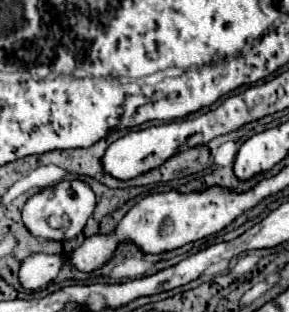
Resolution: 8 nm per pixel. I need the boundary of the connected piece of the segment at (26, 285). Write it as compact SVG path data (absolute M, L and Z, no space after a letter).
M29 255L21 261L19 283L25 291L35 291L53 283L61 269L63 269L61 255Z

